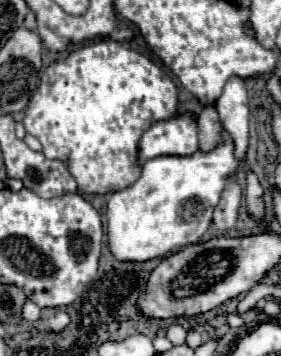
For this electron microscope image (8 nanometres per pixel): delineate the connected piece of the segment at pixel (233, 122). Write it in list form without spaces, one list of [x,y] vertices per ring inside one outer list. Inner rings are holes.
[[[232,77],[220,99],[216,101],[216,111],[224,129],[230,133],[234,141],[234,153],[240,165],[246,165],[248,155],[248,97],[246,85],[240,77]]]

